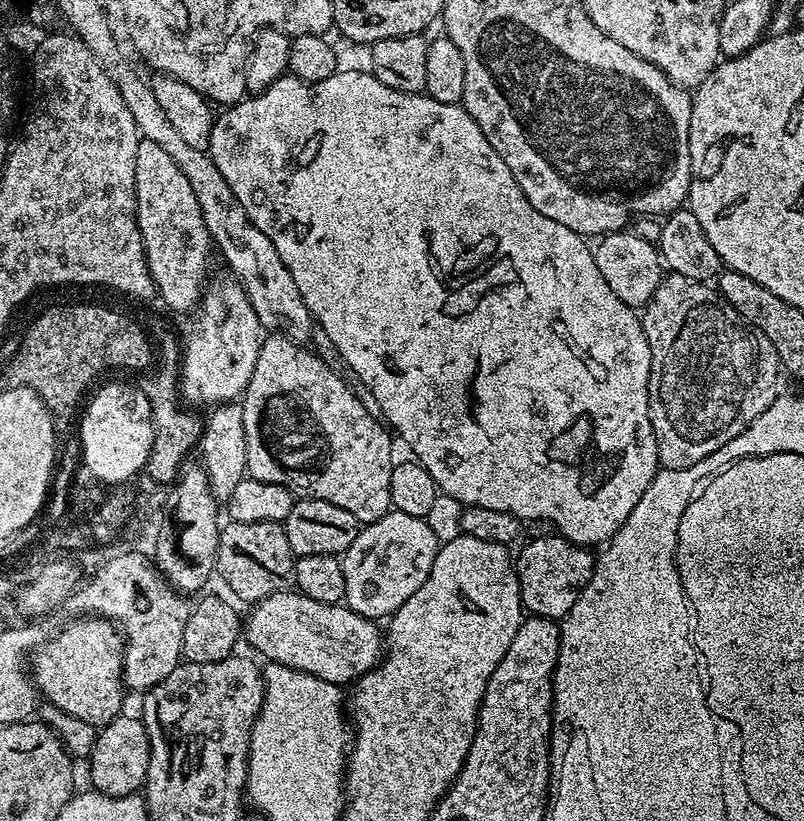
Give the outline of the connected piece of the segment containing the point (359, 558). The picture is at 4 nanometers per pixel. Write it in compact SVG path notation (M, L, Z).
M389 510L374 523L361 527L358 538L354 538L342 553L347 607L377 622L400 609L402 602L406 602L406 598L426 582L434 566L438 539L428 523L427 519Z

